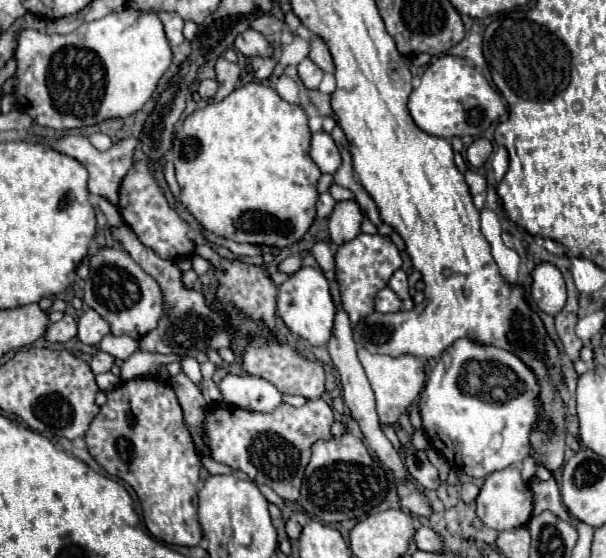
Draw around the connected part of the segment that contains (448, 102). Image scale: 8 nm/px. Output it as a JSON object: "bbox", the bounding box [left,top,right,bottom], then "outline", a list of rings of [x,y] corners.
{"bbox":[408,54,506,138],"outline":[[[450,54],[438,56],[430,62],[426,72],[422,74],[420,86],[410,94],[408,110],[414,122],[424,132],[440,138],[478,138],[492,122],[496,122],[506,112],[498,92],[488,84],[488,80],[482,74],[478,74],[464,58]]]}

